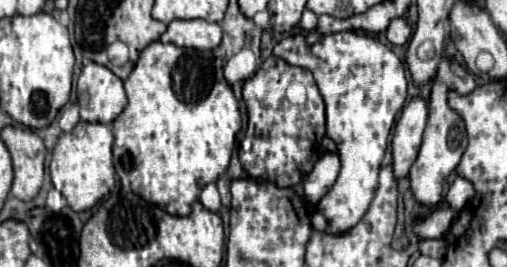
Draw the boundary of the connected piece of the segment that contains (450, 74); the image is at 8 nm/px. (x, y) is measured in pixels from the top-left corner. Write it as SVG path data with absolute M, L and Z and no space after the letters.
M444 57L440 61L438 75L436 75L436 79L432 83L424 141L422 141L418 159L414 161L414 165L410 169L412 193L424 205L436 205L442 199L444 181L456 169L456 165L460 163L460 157L462 157L462 153L464 153L464 149L468 145L464 119L460 119L460 115L454 109L450 109L450 105L448 105L448 89L450 87L454 87L460 95L466 95L466 93L472 93L476 89L476 81L474 81L474 75L464 69L464 65L460 65L456 59Z

